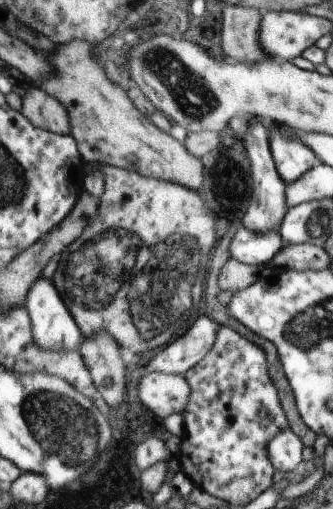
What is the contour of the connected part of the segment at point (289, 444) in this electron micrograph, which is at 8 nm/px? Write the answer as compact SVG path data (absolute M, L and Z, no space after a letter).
M284 428L270 440L268 445L268 454L270 461L273 462L275 470L280 472L292 472L300 464L302 456L302 442L292 429Z

